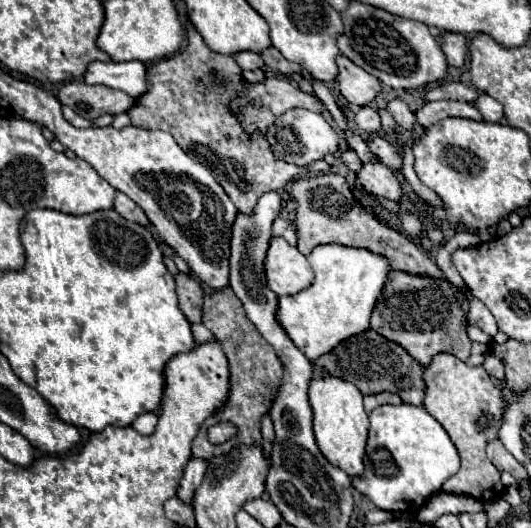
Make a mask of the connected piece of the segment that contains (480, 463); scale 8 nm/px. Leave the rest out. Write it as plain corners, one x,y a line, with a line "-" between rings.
453,354
433,356
423,376
427,384
423,406
445,428
461,456
461,468
455,476
445,480
443,492
465,494
483,502
501,496
505,488
501,484
499,470
485,454
485,446
497,438
497,432
503,424
505,398
501,388
491,382
483,366
469,366

